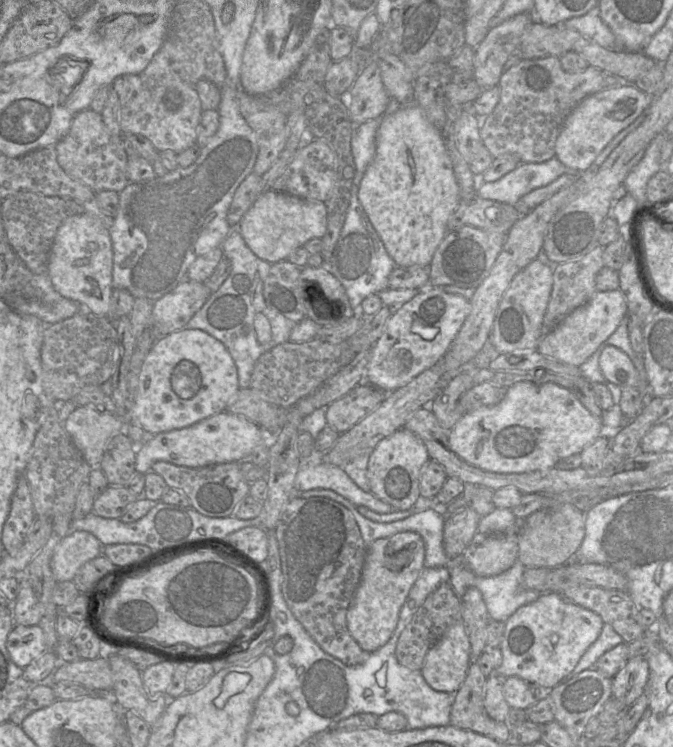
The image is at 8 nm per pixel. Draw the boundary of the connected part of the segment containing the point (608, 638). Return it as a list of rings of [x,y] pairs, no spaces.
[[[604,623],[597,640],[582,655],[575,668],[564,676],[559,684],[565,683],[586,669],[594,668],[597,660],[607,651],[624,642],[614,628]]]

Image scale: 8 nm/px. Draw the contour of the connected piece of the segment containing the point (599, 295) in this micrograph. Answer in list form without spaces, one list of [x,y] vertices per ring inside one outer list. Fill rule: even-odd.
[[[620,289],[597,291],[584,305],[567,315],[555,328],[545,333],[536,350],[544,356],[579,367],[606,341],[628,317],[628,305]]]

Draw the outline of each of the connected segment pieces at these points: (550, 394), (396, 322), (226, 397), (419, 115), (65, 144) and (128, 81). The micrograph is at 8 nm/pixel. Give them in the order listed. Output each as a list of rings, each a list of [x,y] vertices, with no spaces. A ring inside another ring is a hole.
[[[520,381],[507,388],[504,398],[496,405],[484,406],[471,412],[465,412],[448,432],[449,446],[460,458],[482,470],[496,473],[523,473],[537,470],[546,470],[555,467],[556,464],[573,454],[581,454],[583,449],[605,433],[601,419],[593,416],[588,409],[577,399],[569,389],[553,382],[536,383],[532,381]]]
[[[427,285],[410,301],[395,309],[387,320],[381,337],[371,348],[365,381],[390,393],[433,366],[447,352],[471,311],[470,301]]]
[[[183,328],[158,337],[145,357],[131,416],[154,435],[181,429],[225,411],[239,389],[237,367],[224,344],[200,329]]]
[[[417,104],[402,105],[395,112],[384,114],[380,118],[380,124],[376,134],[375,155],[364,172],[358,190],[358,199],[372,226],[379,235],[388,255],[397,267],[409,267],[413,265],[429,267],[437,247],[447,233],[447,222],[459,204],[460,194],[455,180],[452,162],[447,153],[441,130],[428,121],[422,109]]]
[[[91,109],[79,112],[66,134],[55,145],[57,162],[75,180],[89,186],[94,192],[122,191],[129,183],[126,174],[128,156],[122,136],[113,135],[104,125],[101,113]]]
[[[158,50],[140,73],[119,76],[110,86],[118,95],[122,134],[142,135],[158,152],[172,150],[179,154],[196,144],[203,111],[200,98],[195,86],[184,82],[172,69],[163,51]]]

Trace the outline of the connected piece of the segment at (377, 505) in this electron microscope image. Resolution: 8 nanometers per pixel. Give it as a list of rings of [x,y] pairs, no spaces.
[[[300,457],[300,468],[296,474],[294,481],[294,489],[299,491],[307,491],[311,489],[333,490],[336,493],[348,499],[355,507],[360,505],[366,506],[369,509],[380,514],[389,513],[392,511],[399,511],[395,510],[395,508],[393,508],[388,503],[377,498],[371,492],[366,492],[359,488],[342,468],[328,463],[321,463],[315,466],[301,466],[301,457]]]

